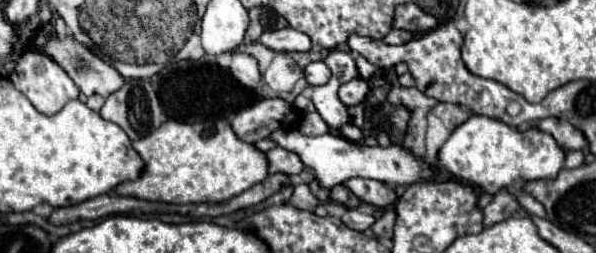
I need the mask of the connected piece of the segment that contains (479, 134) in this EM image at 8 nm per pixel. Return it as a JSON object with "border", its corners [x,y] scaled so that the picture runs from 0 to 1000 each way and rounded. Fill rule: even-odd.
{"border":[[[789,458],[755,530],[735,601],[735,656],[819,767],[832,767],[862,711],[930,711],[943,648],[946,601],[923,530],[899,506],[866,514],[819,458]]]}

